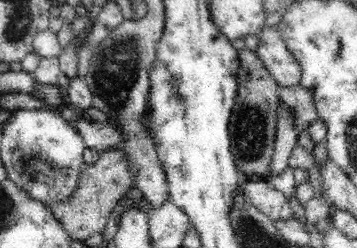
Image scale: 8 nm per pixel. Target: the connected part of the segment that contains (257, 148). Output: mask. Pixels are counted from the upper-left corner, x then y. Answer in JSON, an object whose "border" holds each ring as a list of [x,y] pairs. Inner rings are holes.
{"border":[[[246,47],[242,48],[238,50],[238,57],[240,58],[240,70],[236,79],[238,80],[238,91],[228,127],[230,130],[231,152],[239,171],[242,171],[248,179],[257,180],[267,176],[267,170],[270,169],[270,159],[272,153],[274,153],[277,136],[277,109],[281,102],[279,96],[280,86],[268,71],[262,70],[262,62],[255,51],[248,50]]]}

